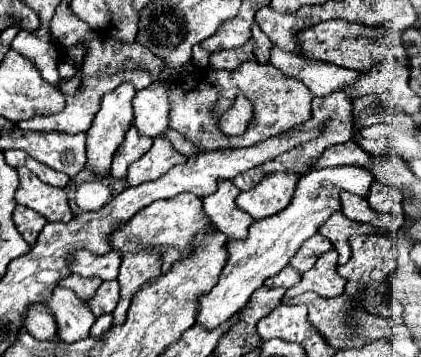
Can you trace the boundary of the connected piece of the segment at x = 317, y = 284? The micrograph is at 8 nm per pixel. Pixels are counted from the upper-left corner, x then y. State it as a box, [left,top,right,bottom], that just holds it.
[285,249,347,299]

